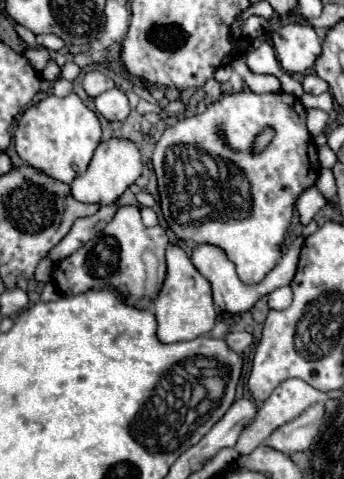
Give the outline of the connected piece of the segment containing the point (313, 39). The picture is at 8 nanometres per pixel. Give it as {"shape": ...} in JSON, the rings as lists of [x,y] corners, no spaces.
{"shape":[[[288,23],[268,35],[282,69],[288,73],[308,73],[322,49],[314,27],[306,23]]]}

